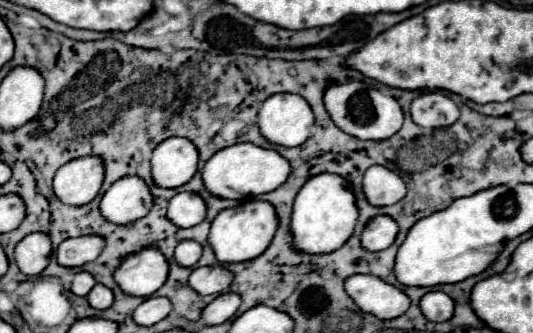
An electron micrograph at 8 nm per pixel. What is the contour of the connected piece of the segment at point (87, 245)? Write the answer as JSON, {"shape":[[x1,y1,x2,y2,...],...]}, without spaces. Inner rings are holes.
{"shape":[[86,234,86,238,68,238,56,248,58,264,72,268,92,262,102,252,102,246,106,246,106,242,102,242,102,238,94,238,94,234]]}

